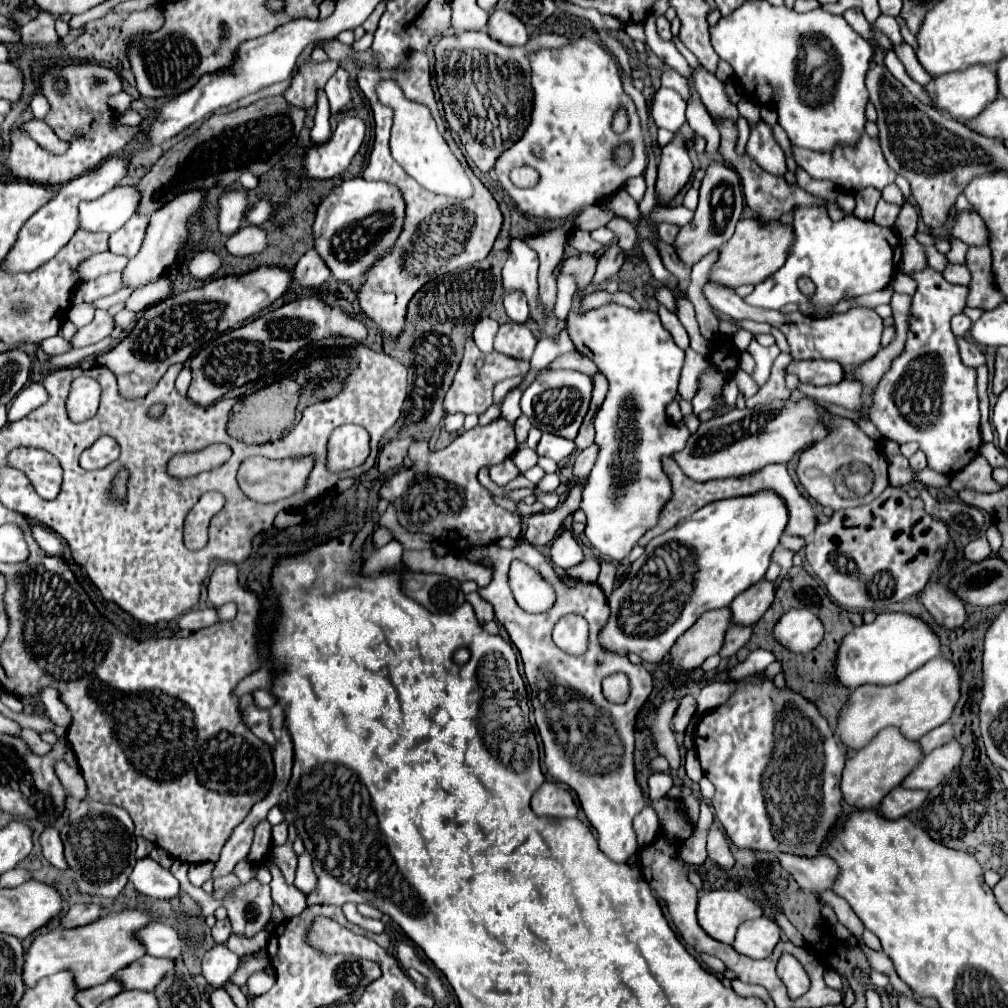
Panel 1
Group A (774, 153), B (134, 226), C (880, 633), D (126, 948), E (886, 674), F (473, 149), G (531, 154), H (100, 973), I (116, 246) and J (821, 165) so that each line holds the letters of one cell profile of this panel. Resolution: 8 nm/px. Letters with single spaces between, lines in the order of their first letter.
A
B I
C E
D H
F
G
J

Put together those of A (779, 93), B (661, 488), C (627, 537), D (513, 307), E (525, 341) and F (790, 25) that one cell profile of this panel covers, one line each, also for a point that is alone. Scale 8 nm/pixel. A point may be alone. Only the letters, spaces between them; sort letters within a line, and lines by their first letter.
A F
B C
D
E

